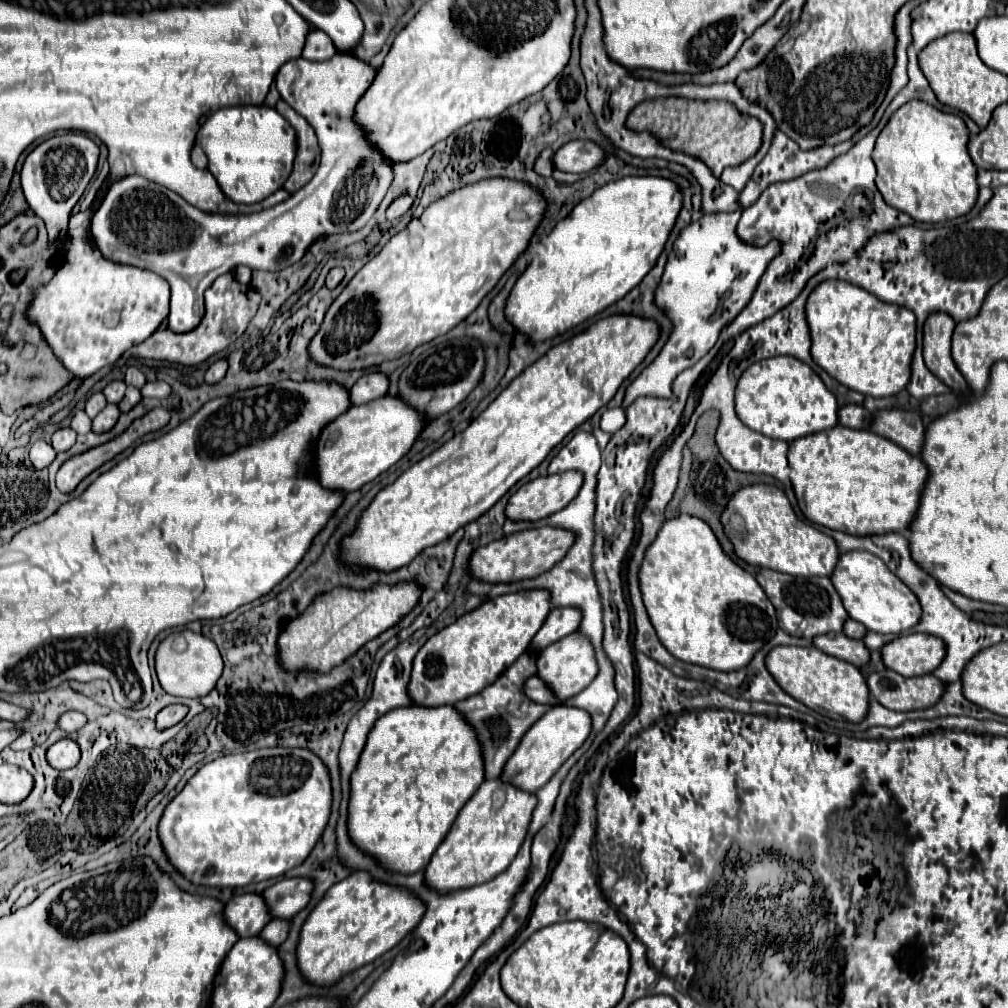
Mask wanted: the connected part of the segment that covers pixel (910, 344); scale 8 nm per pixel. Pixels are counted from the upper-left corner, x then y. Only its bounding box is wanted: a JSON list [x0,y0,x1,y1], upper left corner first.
[805,279,917,397]

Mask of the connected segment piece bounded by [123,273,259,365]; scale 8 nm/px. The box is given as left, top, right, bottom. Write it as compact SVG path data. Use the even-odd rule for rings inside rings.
M225 273L215 279L215 283L205 291L205 315L199 323L199 327L187 331L187 333L173 333L171 329L157 329L149 339L143 343L127 349L123 353L125 359L129 357L141 357L141 359L159 359L159 361L175 361L183 365L197 365L211 355L223 351L229 343L233 343L237 337L241 337L255 315L255 309L259 307L259 295L253 291L251 285L241 285L235 281L231 273Z

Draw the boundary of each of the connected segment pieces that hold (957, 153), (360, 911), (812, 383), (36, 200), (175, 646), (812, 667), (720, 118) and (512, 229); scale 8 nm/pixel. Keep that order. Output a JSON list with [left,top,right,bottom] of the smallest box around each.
[[873,101,979,223],[297,871,423,987],[735,355,839,443],[21,133,99,243],[155,631,223,697],[765,645,869,723],[625,97,761,177],[309,179,545,371]]

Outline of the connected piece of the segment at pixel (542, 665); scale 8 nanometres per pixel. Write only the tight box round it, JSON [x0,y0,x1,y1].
[537,633,597,703]

